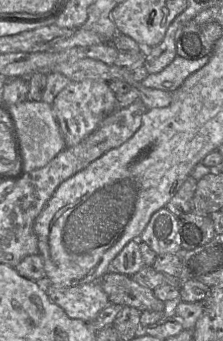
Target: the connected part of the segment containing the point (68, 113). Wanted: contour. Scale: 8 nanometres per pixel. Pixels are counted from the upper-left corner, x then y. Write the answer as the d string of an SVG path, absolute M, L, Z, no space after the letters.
M102 80L71 81L54 99L52 108L66 147L80 143L102 120L116 110L116 95L109 82Z

